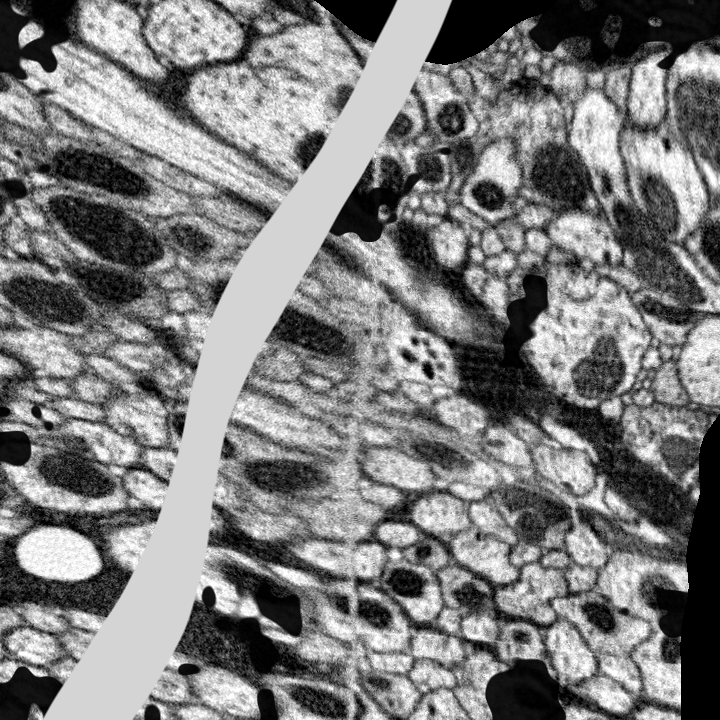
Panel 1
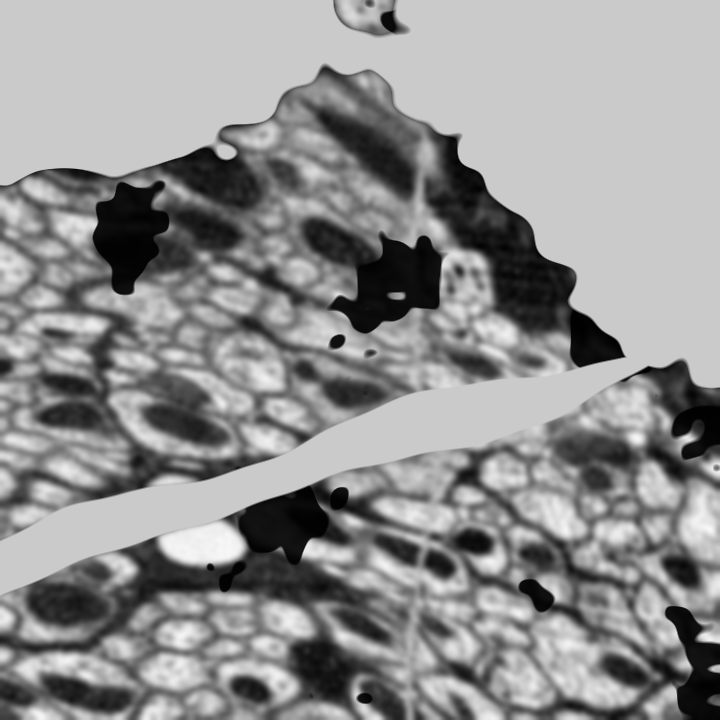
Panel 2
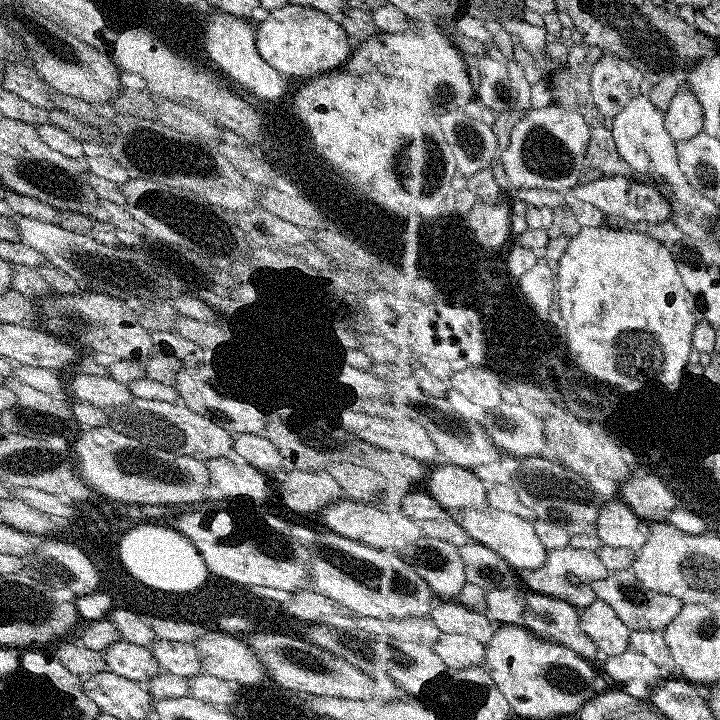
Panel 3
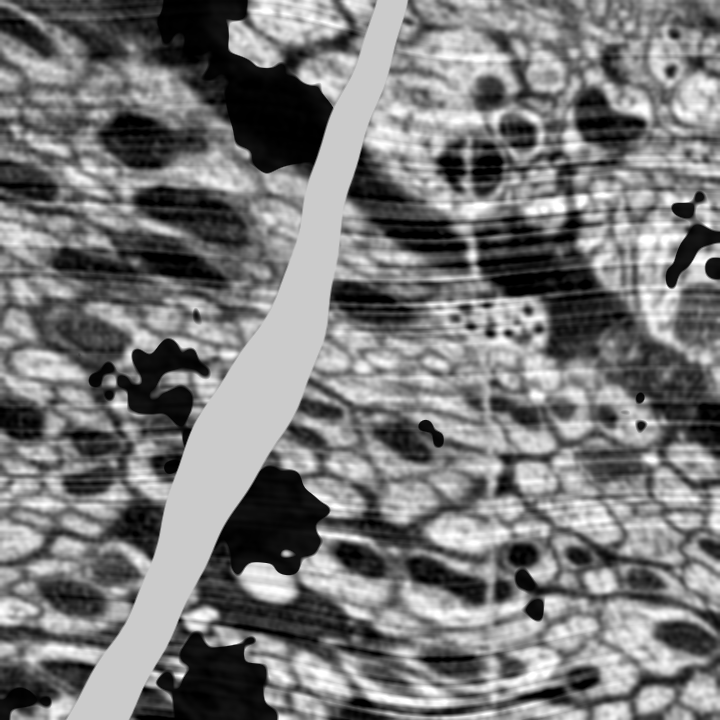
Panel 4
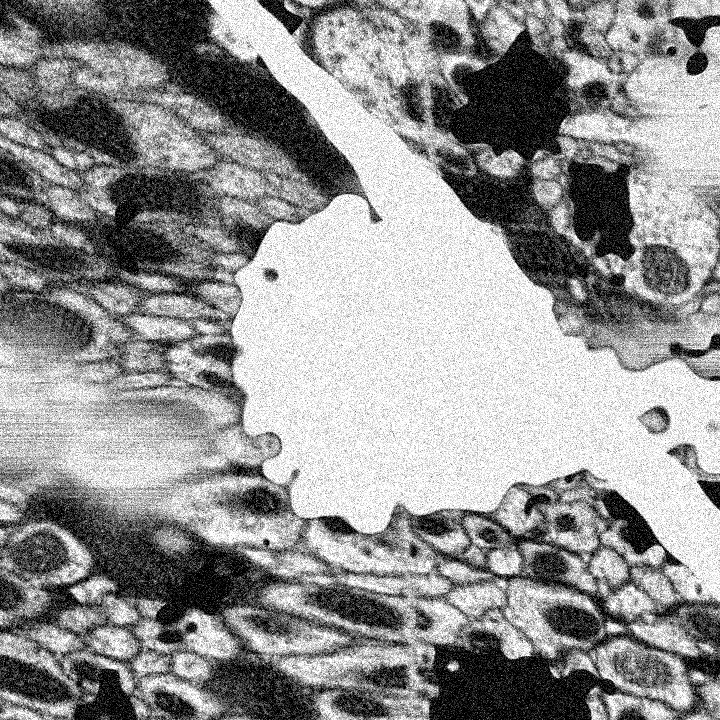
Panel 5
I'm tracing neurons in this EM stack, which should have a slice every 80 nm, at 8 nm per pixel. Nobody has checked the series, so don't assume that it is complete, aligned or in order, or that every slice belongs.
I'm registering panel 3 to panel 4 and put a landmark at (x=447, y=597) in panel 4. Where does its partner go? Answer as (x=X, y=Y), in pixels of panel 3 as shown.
(x=346, y=578)

